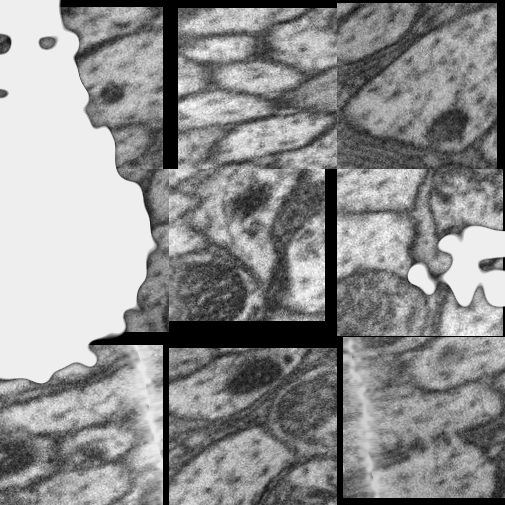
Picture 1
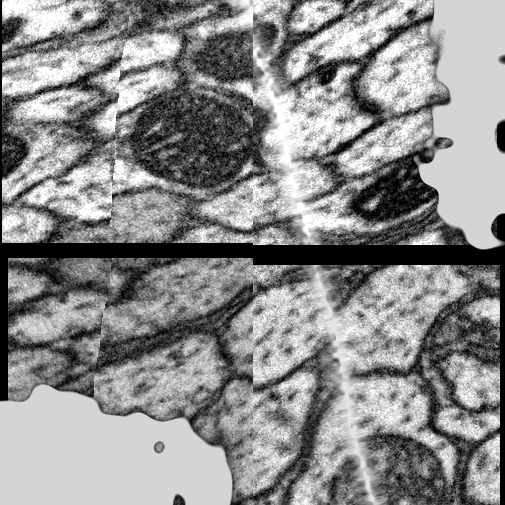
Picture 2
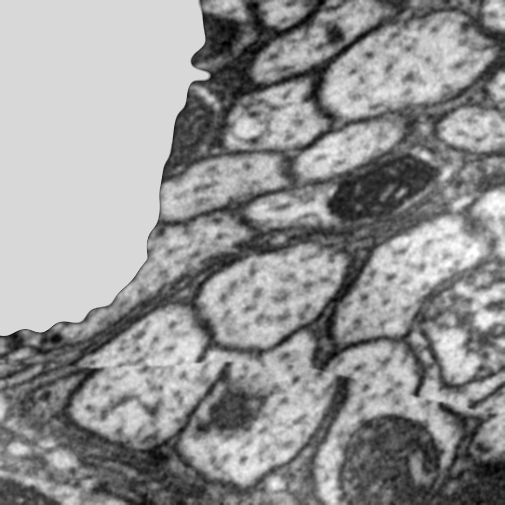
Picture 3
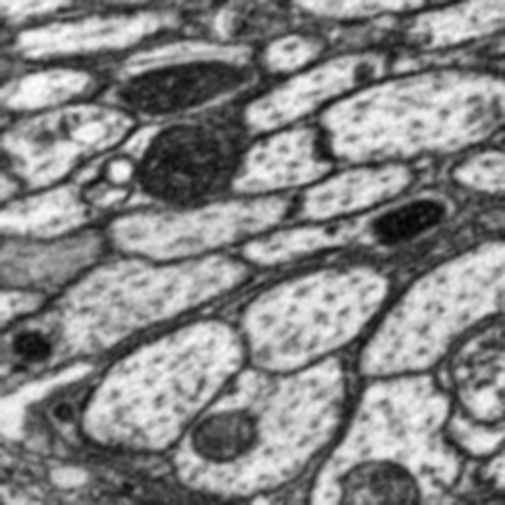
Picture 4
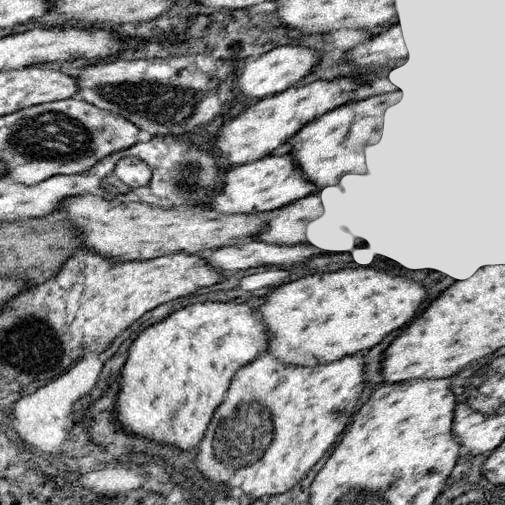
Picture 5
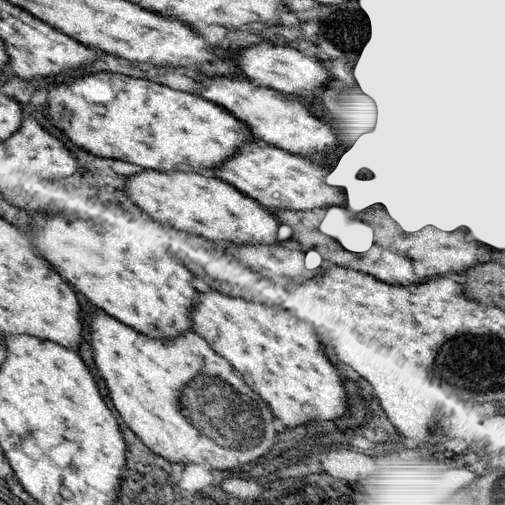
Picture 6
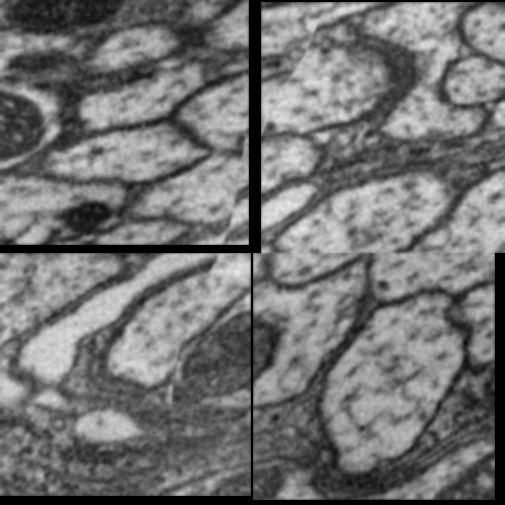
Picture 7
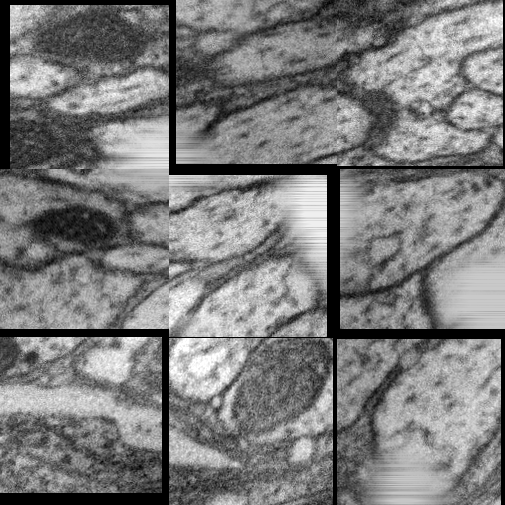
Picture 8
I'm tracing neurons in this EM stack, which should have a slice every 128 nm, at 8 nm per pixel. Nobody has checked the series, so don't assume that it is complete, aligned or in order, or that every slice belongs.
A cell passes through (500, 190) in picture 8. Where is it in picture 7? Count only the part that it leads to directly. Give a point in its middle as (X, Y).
(350, 231)

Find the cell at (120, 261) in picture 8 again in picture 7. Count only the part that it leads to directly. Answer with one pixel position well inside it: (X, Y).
(135, 237)

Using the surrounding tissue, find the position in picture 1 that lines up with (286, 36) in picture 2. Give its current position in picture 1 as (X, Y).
(279, 190)

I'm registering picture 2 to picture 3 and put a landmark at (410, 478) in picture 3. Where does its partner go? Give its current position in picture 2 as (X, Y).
(408, 500)

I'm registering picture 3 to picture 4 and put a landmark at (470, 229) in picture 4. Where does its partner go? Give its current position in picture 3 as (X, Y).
(444, 188)

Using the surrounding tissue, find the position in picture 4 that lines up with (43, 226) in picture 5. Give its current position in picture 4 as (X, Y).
(30, 245)

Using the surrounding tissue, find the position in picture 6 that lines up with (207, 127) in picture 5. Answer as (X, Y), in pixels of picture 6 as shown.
(305, 113)

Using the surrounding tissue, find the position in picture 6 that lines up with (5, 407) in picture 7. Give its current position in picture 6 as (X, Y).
(425, 442)

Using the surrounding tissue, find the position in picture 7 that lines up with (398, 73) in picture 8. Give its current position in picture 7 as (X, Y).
(383, 34)

